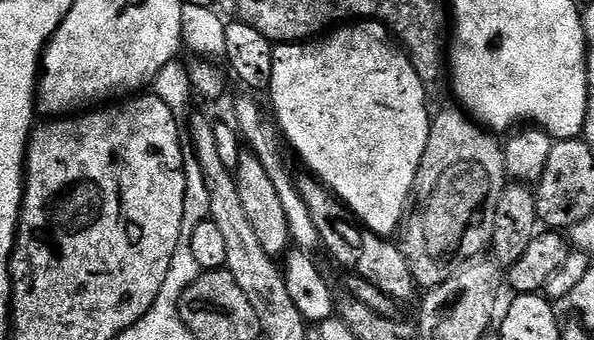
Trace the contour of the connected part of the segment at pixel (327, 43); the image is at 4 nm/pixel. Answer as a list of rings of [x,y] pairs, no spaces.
[[[363,19],[349,27],[335,28],[331,37],[323,36],[309,43],[275,44],[268,96],[287,143],[311,169],[307,170],[365,228],[377,237],[390,239],[403,224],[406,200],[409,197],[411,200],[420,177],[432,120],[431,114],[426,114],[427,90],[410,65],[409,57],[388,40],[381,21]]]

